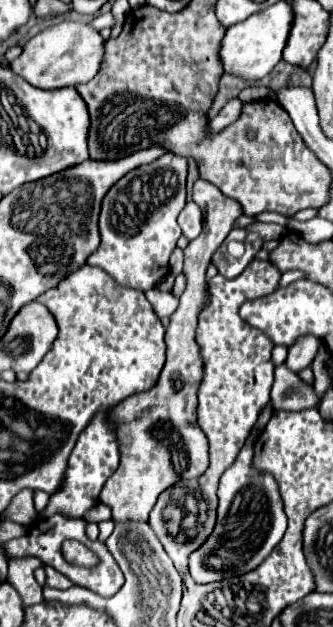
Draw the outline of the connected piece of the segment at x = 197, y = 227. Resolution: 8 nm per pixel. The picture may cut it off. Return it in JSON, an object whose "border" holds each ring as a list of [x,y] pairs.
{"border":[[[189,200],[178,216],[178,224],[182,233],[193,240],[202,231],[203,214],[195,202]]]}

